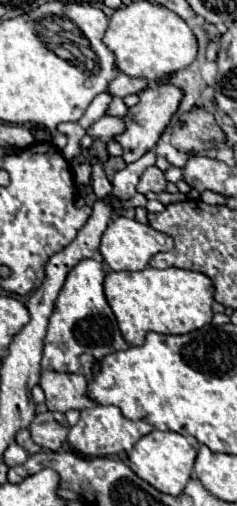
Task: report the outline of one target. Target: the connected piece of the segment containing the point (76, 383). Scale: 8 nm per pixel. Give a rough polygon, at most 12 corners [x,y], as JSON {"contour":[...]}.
{"contour":[[41,371],[49,411],[93,407],[85,375]]}

